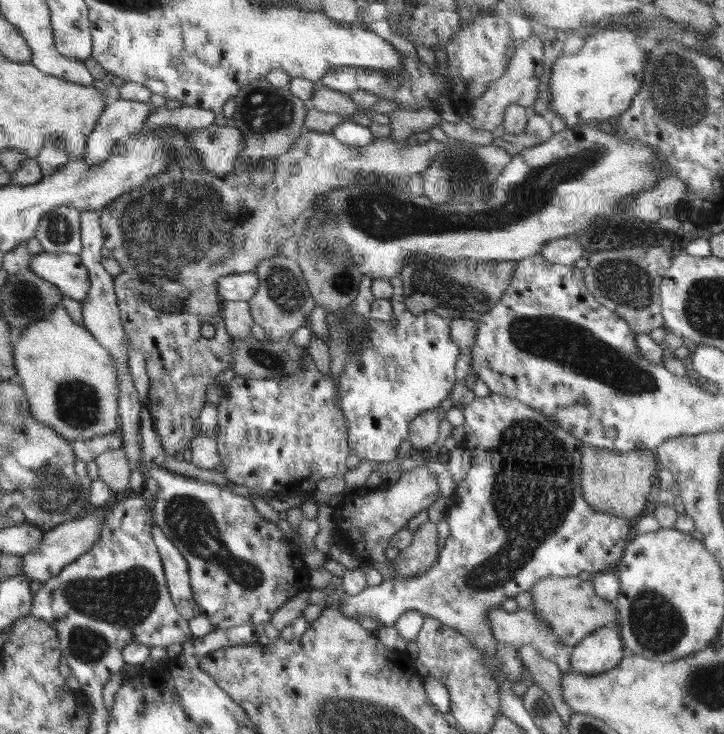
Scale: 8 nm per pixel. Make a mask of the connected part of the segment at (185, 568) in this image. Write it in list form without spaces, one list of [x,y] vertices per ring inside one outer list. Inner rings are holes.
[[[154,525],[151,528],[151,534],[163,562],[165,579],[172,602],[182,618],[189,621],[200,615],[201,610],[193,597],[188,563],[158,526]]]

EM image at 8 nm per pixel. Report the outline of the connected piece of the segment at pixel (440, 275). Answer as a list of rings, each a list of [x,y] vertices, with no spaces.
[[[430,254],[422,255],[421,257],[416,256],[416,260],[405,260],[399,274],[399,277],[402,279],[402,296],[404,297],[406,308],[415,315],[424,314],[430,310],[448,322],[459,318],[478,320],[479,317],[492,310],[492,307],[498,304],[502,293],[509,287],[510,281],[513,279],[516,265],[517,261],[515,260],[489,260],[478,261],[473,264],[471,262],[454,264],[438,260],[436,256]]]

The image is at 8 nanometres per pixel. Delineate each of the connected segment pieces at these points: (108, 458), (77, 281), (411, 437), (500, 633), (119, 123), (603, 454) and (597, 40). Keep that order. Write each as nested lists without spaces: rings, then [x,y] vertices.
[[[122,449],[110,450],[98,456],[94,462],[99,468],[99,478],[115,492],[130,492],[129,478],[132,468]]]
[[[44,251],[33,255],[28,267],[36,276],[58,287],[63,296],[71,300],[82,302],[91,289],[92,281],[81,255],[59,255]]]
[[[434,408],[410,422],[407,439],[415,450],[432,447],[440,438],[440,421],[445,418],[445,409]]]
[[[500,605],[487,610],[487,620],[495,639],[502,643],[524,646],[534,644],[538,654],[554,662],[564,674],[571,669],[571,649],[559,643],[554,631],[549,631],[528,608],[506,612]]]
[[[118,99],[110,101],[108,106],[102,111],[100,118],[97,120],[97,126],[90,136],[85,146],[85,154],[81,156],[86,164],[102,164],[110,155],[113,146],[119,140],[136,134],[139,130],[144,131],[145,120],[150,114],[150,103],[138,102],[136,100]]]
[[[586,446],[582,450],[581,491],[584,500],[595,510],[636,521],[648,506],[652,476],[657,475],[658,461],[654,449],[617,452]]]
[[[614,26],[602,34],[590,36],[578,52],[560,55],[554,61],[549,78],[551,101],[548,110],[559,114],[564,119],[567,128],[621,115],[630,106],[632,97],[636,96],[641,87],[640,80],[642,80],[647,54],[648,52],[639,46],[639,36],[628,31],[625,26]]]

